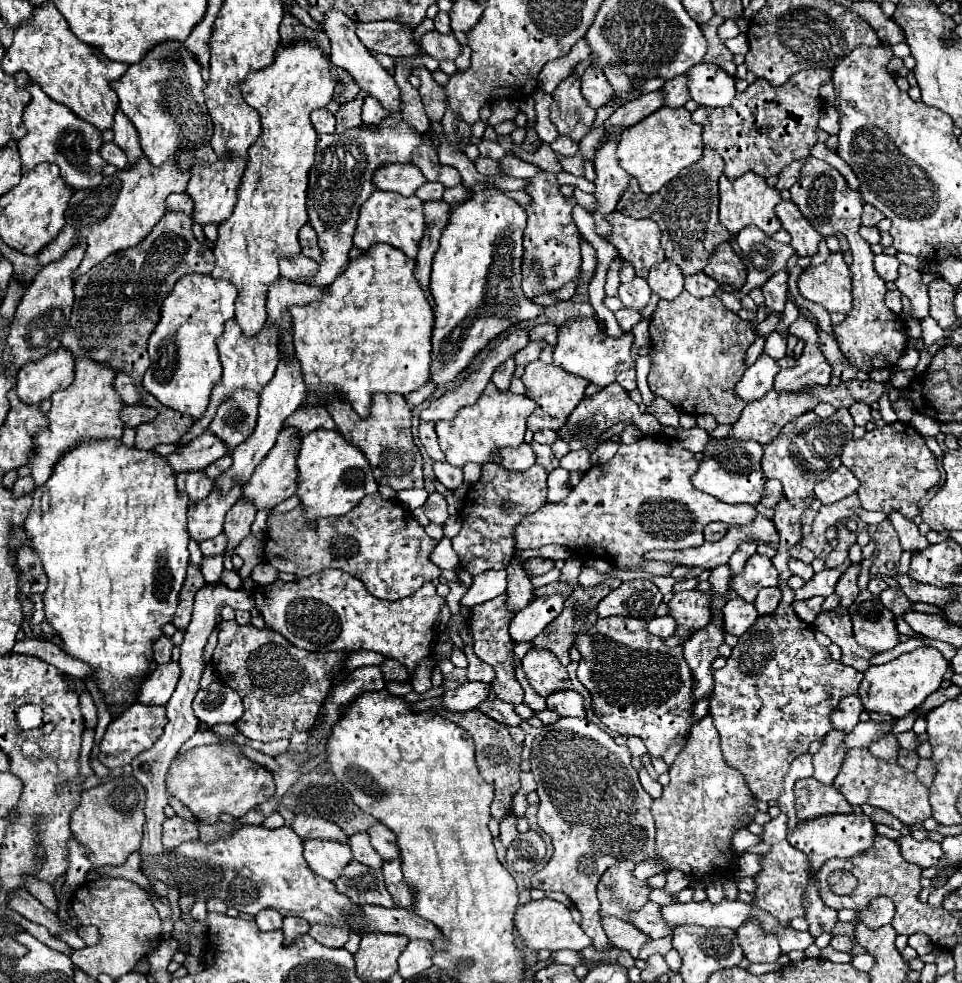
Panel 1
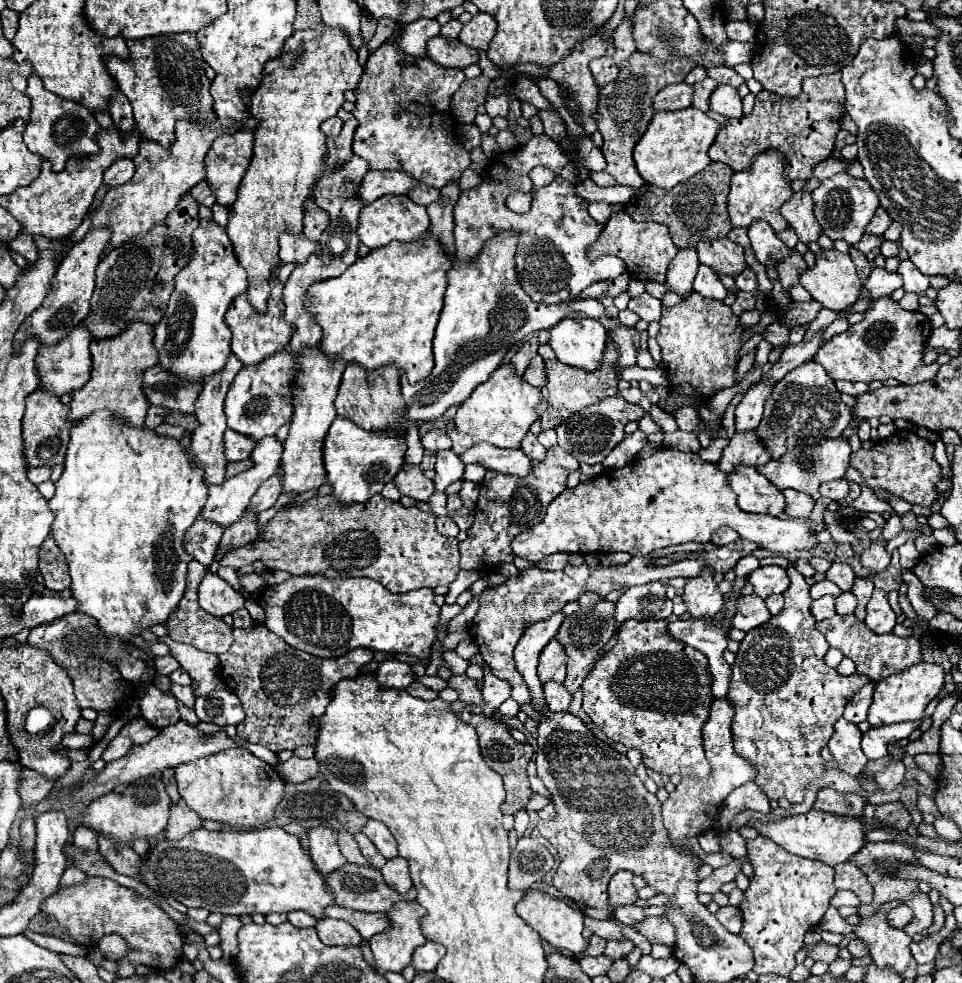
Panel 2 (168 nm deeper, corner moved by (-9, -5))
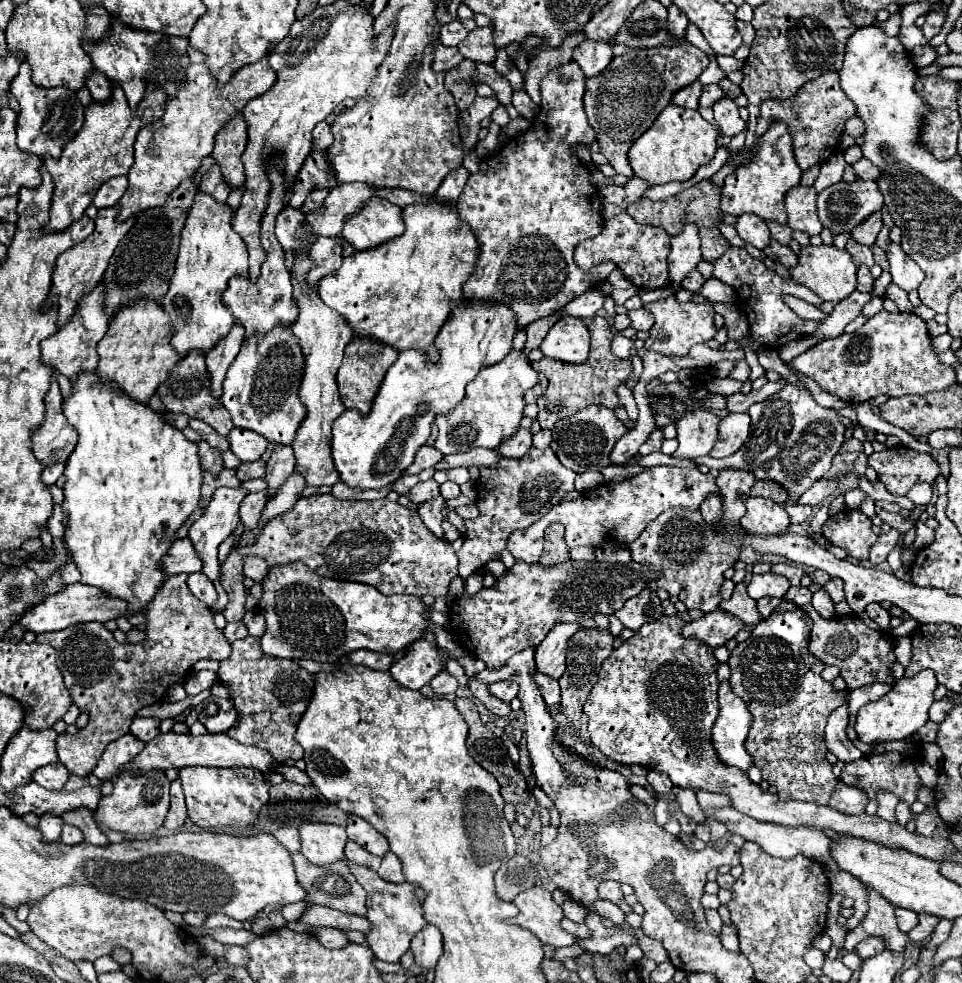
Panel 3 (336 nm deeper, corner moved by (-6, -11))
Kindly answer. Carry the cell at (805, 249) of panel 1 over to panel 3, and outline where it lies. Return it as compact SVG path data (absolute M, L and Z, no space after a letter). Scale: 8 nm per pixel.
M796 185L786 195L786 211L788 211L788 225L796 231L804 231L808 235L818 235L822 231L822 223L816 211L816 189Z

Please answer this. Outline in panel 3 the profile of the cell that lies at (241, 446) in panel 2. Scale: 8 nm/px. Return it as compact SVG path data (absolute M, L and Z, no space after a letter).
M232 429L228 435L228 441L230 441L230 451L240 461L260 459L260 455L270 445L268 439L264 439L262 435L256 435L256 431L246 431L246 429Z

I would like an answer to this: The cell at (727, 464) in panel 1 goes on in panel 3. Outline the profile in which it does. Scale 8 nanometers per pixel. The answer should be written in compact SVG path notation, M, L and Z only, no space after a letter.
M744 497L744 505L748 513L740 519L740 527L752 535L778 535L784 533L790 525L788 513L782 505L772 503L770 499Z

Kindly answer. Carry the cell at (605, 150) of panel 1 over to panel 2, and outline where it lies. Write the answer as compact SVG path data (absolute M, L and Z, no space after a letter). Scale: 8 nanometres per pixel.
M633 53L629 59L629 69L621 69L615 83L605 85L599 91L599 113L597 113L597 125L603 135L603 155L607 159L607 173L617 181L617 185L625 185L631 189L639 189L645 185L643 177L637 173L637 167L633 163L633 147L645 133L653 109L651 99L667 85L681 83L685 75L695 67L693 61L687 59L673 59L673 61L657 61L651 55L645 53Z

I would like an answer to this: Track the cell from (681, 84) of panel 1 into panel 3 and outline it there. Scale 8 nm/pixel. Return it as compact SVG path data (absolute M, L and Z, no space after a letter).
M704 85L702 97L700 97L700 107L712 107L722 97L724 97L724 91L720 89L720 85Z

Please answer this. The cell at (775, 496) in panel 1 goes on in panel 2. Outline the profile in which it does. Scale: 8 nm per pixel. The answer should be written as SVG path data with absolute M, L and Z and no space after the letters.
M785 489L783 495L785 495L785 501L787 501L785 503L785 513L787 515L791 515L791 517L809 517L809 513L815 505L815 501L809 495L799 493L795 489Z

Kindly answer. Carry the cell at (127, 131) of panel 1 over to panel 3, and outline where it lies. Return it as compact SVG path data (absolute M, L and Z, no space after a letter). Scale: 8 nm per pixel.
M92 69L92 75L88 75L86 87L90 89L94 101L104 101L112 93L112 83L108 81L106 75L100 75L100 71L96 71L96 69Z

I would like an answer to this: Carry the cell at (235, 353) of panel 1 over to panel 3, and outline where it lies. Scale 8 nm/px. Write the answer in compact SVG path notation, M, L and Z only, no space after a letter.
M280 163L276 167L268 167L268 177L272 179L272 195L268 195L268 211L264 211L264 223L260 231L262 247L266 251L266 261L262 263L260 277L256 281L250 281L250 277L236 275L230 279L228 289L222 295L224 305L232 311L234 319L240 319L246 327L246 337L250 337L254 331L272 331L276 325L292 325L298 315L298 307L292 295L292 277L284 265L284 249L280 247L276 235L274 235L274 221L276 215L284 209L284 175L280 175Z

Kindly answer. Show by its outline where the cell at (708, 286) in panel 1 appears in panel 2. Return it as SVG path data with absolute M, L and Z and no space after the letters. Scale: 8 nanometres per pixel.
M699 265L697 277L693 281L693 289L697 293L701 293L703 297L709 297L709 299L723 301L727 297L727 289L723 287L723 283L719 281L719 277L707 265Z

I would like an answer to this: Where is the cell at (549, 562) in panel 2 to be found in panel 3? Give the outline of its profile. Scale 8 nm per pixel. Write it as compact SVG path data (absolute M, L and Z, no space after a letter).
M552 525L546 529L546 541L544 541L544 553L540 557L542 565L554 565L564 563L570 559L570 549L564 543L564 527Z

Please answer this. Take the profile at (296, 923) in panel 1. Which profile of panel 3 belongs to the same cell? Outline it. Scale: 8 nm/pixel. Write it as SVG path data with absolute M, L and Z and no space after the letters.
M300 901L300 903L290 903L290 905L284 905L282 907L282 915L286 921L296 921L302 913L306 911L306 903Z

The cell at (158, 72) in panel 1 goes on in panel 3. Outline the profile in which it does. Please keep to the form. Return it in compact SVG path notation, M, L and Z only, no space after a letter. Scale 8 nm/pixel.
M112 19L112 35L102 39L102 43L88 43L88 55L94 63L94 69L102 71L110 81L118 81L128 97L130 107L136 109L146 93L146 81L154 81L156 87L168 93L168 97L186 87L186 67L190 65L186 47L188 39L184 37L156 35L152 31L132 31L132 27L124 27L120 19Z

